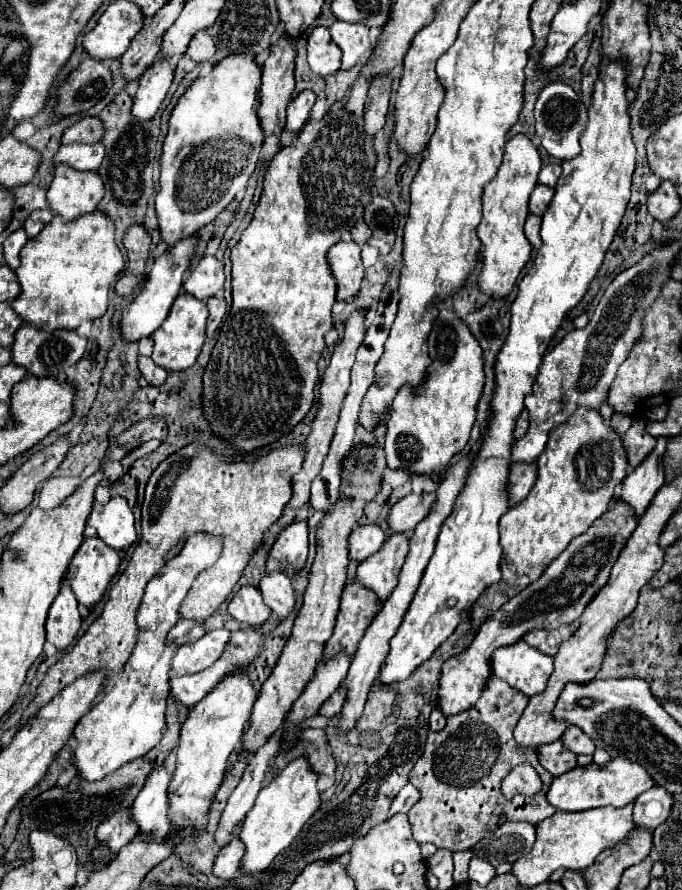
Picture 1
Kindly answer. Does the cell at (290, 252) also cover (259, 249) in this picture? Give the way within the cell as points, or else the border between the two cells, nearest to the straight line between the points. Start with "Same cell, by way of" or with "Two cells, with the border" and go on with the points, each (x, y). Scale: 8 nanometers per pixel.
Same cell, by way of (259, 243)

